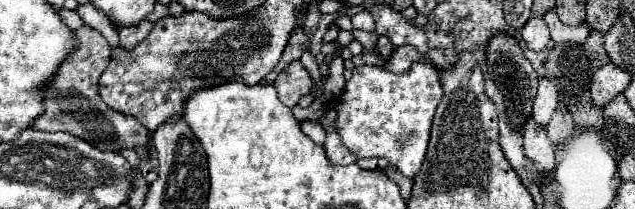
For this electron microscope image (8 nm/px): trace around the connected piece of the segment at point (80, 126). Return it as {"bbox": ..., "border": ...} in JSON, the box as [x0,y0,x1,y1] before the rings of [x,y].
{"bbox":[33,24,151,152],"border":[[[85,24],[73,32],[73,38],[77,42],[77,48],[61,62],[53,78],[41,90],[43,114],[33,120],[33,128],[47,132],[69,132],[87,140],[91,146],[109,152],[145,146],[151,140],[151,132],[143,124],[139,124],[139,120],[109,108],[99,96],[97,82],[101,72],[107,68],[111,56],[107,40],[103,38],[101,32]]]}

